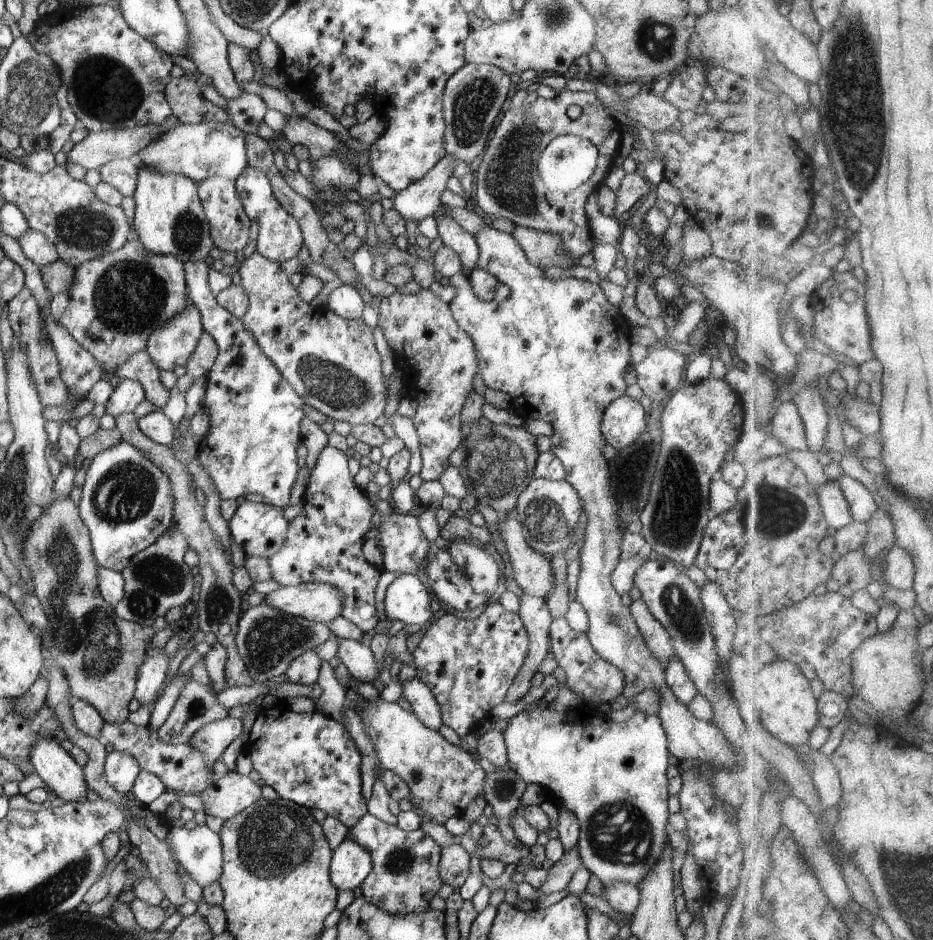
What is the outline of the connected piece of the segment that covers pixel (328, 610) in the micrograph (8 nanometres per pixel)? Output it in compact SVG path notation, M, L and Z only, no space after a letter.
M327 583L280 587L265 597L265 604L292 617L330 623L342 611L341 593Z

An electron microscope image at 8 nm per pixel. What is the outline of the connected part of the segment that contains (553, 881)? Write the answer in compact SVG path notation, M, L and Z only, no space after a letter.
M576 844L576 846L568 848L568 852L564 852L561 860L554 863L554 866L547 873L547 880L538 890L546 895L565 890L574 872L581 867L583 865L578 852L578 844Z

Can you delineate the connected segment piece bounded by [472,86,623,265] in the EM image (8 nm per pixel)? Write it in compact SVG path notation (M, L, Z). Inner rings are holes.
M522 86L509 102L510 108L502 114L494 130L494 138L487 142L482 161L475 167L476 188L472 194L477 205L491 218L502 218L518 227L558 234L576 265L596 244L588 226L585 204L588 196L599 190L612 170L612 158L620 150L623 125L610 116L609 110L592 91L570 91L565 88L554 98L545 99L536 91ZM574 104L582 108L580 117L575 120L566 113L568 107ZM562 135L577 136L598 148L597 166L592 176L578 188L566 192L547 189L537 169L537 158L542 150Z

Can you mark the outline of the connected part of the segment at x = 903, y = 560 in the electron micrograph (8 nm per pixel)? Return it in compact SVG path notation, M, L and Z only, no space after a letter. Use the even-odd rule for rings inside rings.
M896 545L888 557L887 580L894 588L913 592L917 580L917 568L914 557L908 550Z

